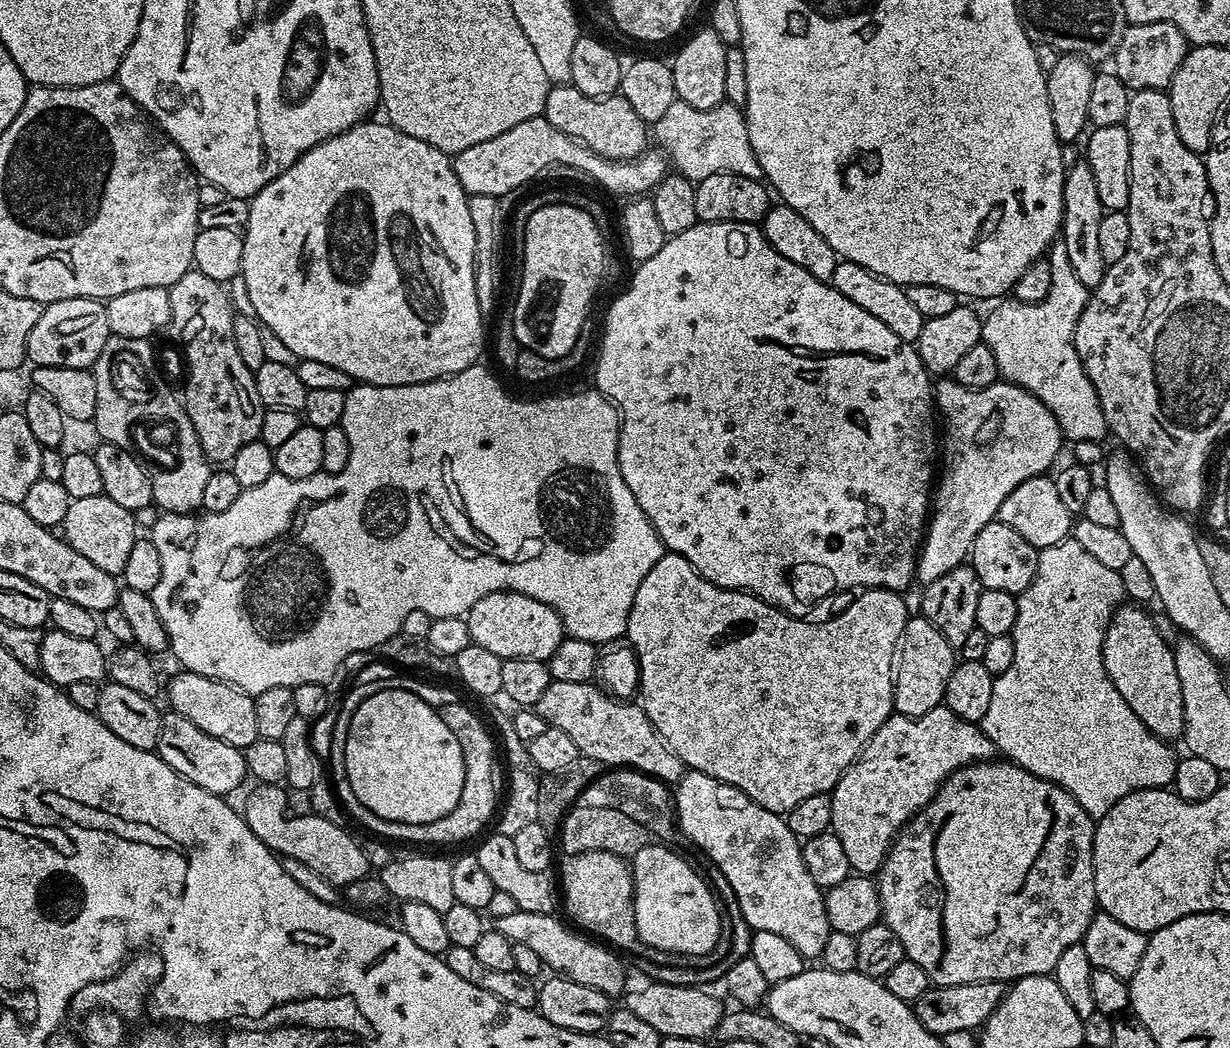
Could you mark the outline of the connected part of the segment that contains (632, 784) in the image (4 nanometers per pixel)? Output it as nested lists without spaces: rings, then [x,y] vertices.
[[[620,766],[605,771],[574,801],[558,829],[558,844],[561,849],[572,851],[607,848],[632,852],[632,848],[648,844],[652,836],[672,840],[674,834],[668,829],[668,823],[675,820],[674,796],[669,785],[644,772]]]

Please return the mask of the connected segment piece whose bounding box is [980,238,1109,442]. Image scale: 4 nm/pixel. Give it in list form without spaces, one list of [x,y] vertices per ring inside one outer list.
[[[1058,238],[1053,242],[1046,259],[1050,262],[1050,294],[1046,294],[1042,302],[1001,299],[995,305],[997,308],[988,317],[983,317],[980,326],[982,343],[990,346],[998,361],[1000,380],[1017,384],[1034,394],[1034,398],[1054,414],[1065,441],[1103,441],[1109,435],[1106,414],[1102,414],[1098,394],[1078,358],[1078,350],[1074,350],[1074,330],[1078,318],[1082,318],[1090,289],[1078,282],[1078,274],[1070,267],[1063,240]]]

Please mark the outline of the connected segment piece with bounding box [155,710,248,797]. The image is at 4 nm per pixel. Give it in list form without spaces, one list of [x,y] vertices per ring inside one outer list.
[[[171,710],[163,713],[155,751],[164,759],[166,766],[182,774],[182,778],[194,782],[194,786],[202,786],[202,790],[213,792],[215,796],[227,797],[228,792],[234,791],[248,776],[241,749],[206,734],[206,730],[198,730],[194,722]]]

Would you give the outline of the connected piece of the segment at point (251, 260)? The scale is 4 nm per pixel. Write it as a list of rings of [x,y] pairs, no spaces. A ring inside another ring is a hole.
[[[373,122],[358,123],[350,130],[338,134],[318,146],[314,146],[306,154],[299,156],[286,171],[282,174],[278,174],[278,178],[274,178],[274,182],[270,182],[266,185],[258,195],[251,197],[248,206],[250,218],[246,222],[242,233],[244,245],[242,246],[242,270],[240,271],[240,276],[242,277],[242,281],[244,280],[245,290],[248,291],[248,304],[253,308],[251,311],[254,313],[255,319],[259,321],[271,335],[273,332],[273,334],[296,355],[296,358],[300,360],[315,358],[318,362],[326,362],[330,366],[335,366],[337,370],[342,370],[342,374],[350,374],[353,381],[362,384],[377,384],[378,386],[428,384],[431,380],[442,380],[454,374],[458,374],[462,370],[469,368],[471,364],[477,363],[477,361],[481,359],[480,351],[484,348],[484,320],[486,320],[486,316],[485,313],[481,312],[478,306],[478,294],[476,293],[476,262],[478,253],[476,251],[476,239],[474,238],[474,222],[470,218],[470,206],[468,205],[469,195],[458,182],[458,176],[452,165],[449,153],[438,150],[418,138],[410,138],[410,134],[402,134],[402,130],[392,127],[392,125],[387,122],[381,122],[381,124],[372,123]]]

